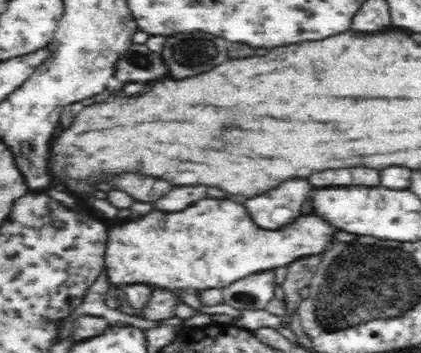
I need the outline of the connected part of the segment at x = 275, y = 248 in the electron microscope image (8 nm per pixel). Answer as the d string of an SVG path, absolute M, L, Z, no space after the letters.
M201 200L195 206L189 206L181 212L149 212L135 222L127 222L119 228L111 228L111 240L107 244L107 282L109 287L133 286L145 284L151 288L161 290L177 290L177 288L193 288L193 290L209 290L212 288L225 288L249 274L271 270L291 264L299 256L317 254L323 246L331 240L335 228L323 224L317 216L299 218L295 224L281 228L281 230L261 230L259 226L251 224L245 208L235 204L233 200Z

